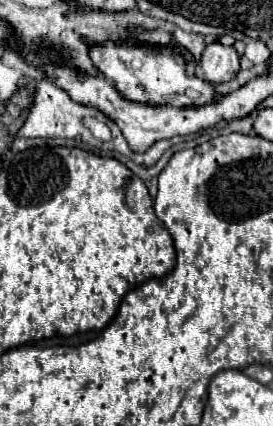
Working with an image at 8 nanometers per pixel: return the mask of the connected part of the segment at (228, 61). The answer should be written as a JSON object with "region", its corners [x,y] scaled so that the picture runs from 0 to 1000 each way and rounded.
{"region":[[[777,96],[740,124],[733,157],[747,167],[755,190],[799,200],[864,181],[864,171],[879,167],[879,134],[857,110],[828,110],[799,96]]]}

